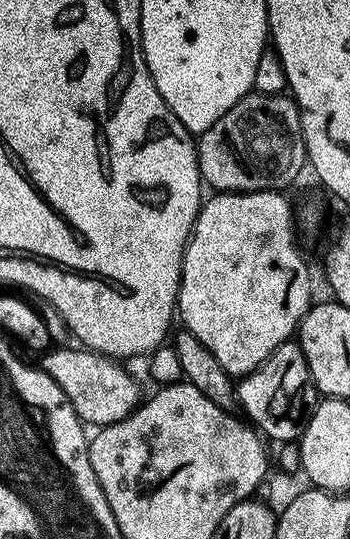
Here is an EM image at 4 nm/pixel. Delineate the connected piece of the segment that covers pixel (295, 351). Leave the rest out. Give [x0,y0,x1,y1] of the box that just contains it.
[236,341,319,445]

